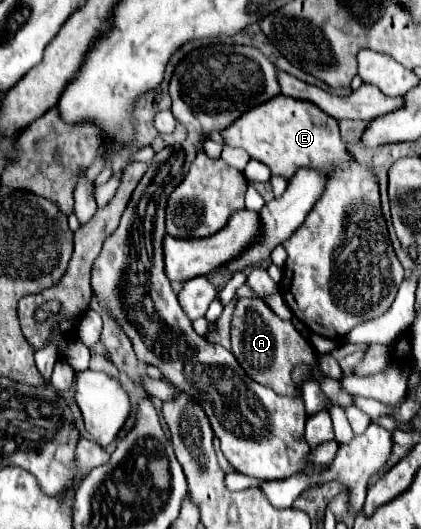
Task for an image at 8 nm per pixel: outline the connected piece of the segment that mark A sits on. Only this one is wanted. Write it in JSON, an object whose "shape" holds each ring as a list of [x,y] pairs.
{"shape":[[[260,298],[238,300],[232,318],[232,354],[254,382],[268,386],[280,396],[302,396],[302,384],[294,384],[292,370],[296,364],[318,364],[318,354],[312,344],[292,326],[290,320],[278,318]]]}

